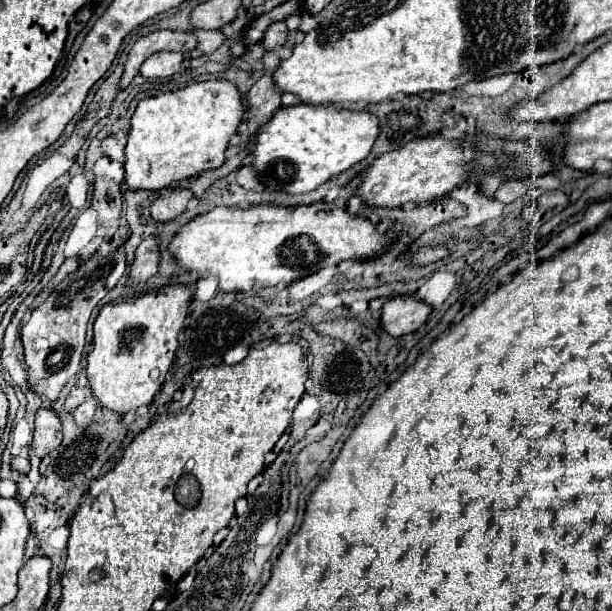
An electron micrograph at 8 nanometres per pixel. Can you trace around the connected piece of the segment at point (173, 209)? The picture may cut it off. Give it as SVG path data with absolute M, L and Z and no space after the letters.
M168 189L162 191L160 197L154 199L150 213L156 221L172 221L186 211L186 203L190 201L190 189Z

